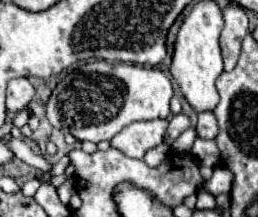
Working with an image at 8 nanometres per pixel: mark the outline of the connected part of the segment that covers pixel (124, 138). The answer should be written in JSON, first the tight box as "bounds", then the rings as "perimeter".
{"bounds":[111,120,167,158],"perimeter":[[[147,120],[133,122],[125,126],[113,140],[111,146],[121,150],[129,158],[143,158],[143,154],[163,142],[167,130],[167,120]]]}

